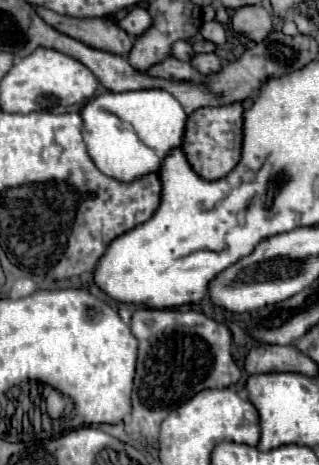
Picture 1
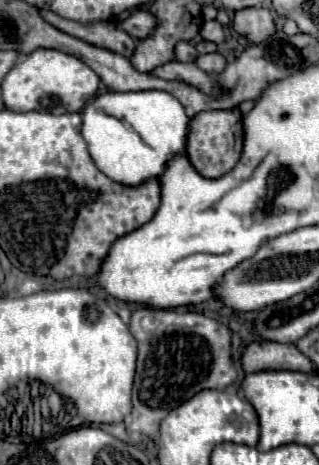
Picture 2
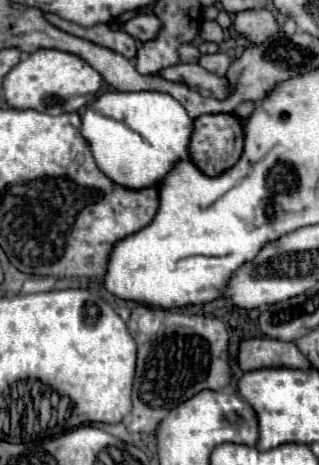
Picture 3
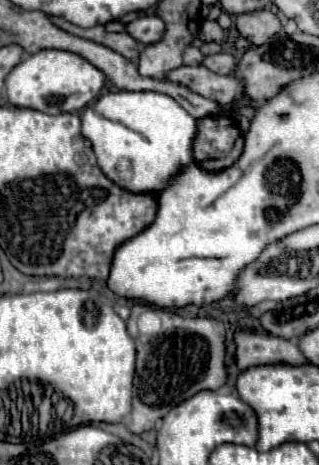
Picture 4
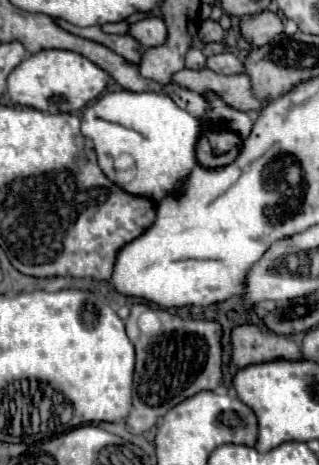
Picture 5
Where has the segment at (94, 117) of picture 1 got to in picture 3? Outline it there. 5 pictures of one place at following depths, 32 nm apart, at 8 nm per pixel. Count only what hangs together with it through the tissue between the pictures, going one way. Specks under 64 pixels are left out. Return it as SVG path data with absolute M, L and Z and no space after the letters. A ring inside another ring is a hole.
M106 92L82 112L82 136L90 144L96 166L110 180L126 188L160 184L176 160L188 160L192 124L193 119L186 114L184 106L170 94L162 92ZM108 116L114 120L108 120Z

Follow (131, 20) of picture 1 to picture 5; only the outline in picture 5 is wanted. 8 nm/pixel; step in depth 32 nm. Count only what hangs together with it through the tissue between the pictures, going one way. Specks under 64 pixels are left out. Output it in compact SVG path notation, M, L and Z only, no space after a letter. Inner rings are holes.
M144 18L130 24L130 36L134 36L144 48L158 46L166 40L166 24L162 18Z

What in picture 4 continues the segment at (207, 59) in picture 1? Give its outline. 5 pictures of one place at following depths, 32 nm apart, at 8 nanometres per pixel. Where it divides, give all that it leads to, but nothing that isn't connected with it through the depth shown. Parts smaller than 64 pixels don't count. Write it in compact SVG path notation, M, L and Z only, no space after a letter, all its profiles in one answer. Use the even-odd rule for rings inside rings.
M220 52L220 54L212 54L212 56L204 56L202 66L216 72L216 74L230 74L236 66L236 58Z

